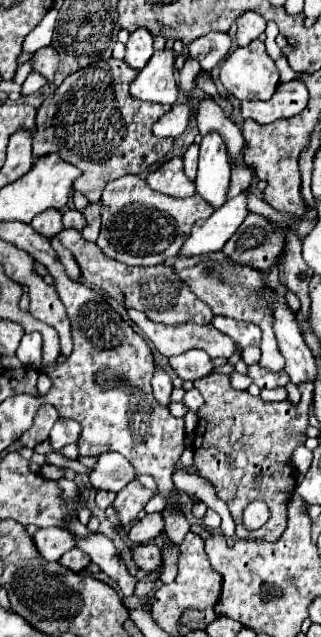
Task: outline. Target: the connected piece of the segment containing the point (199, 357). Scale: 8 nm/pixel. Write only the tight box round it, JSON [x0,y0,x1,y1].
[169,350,213,380]

